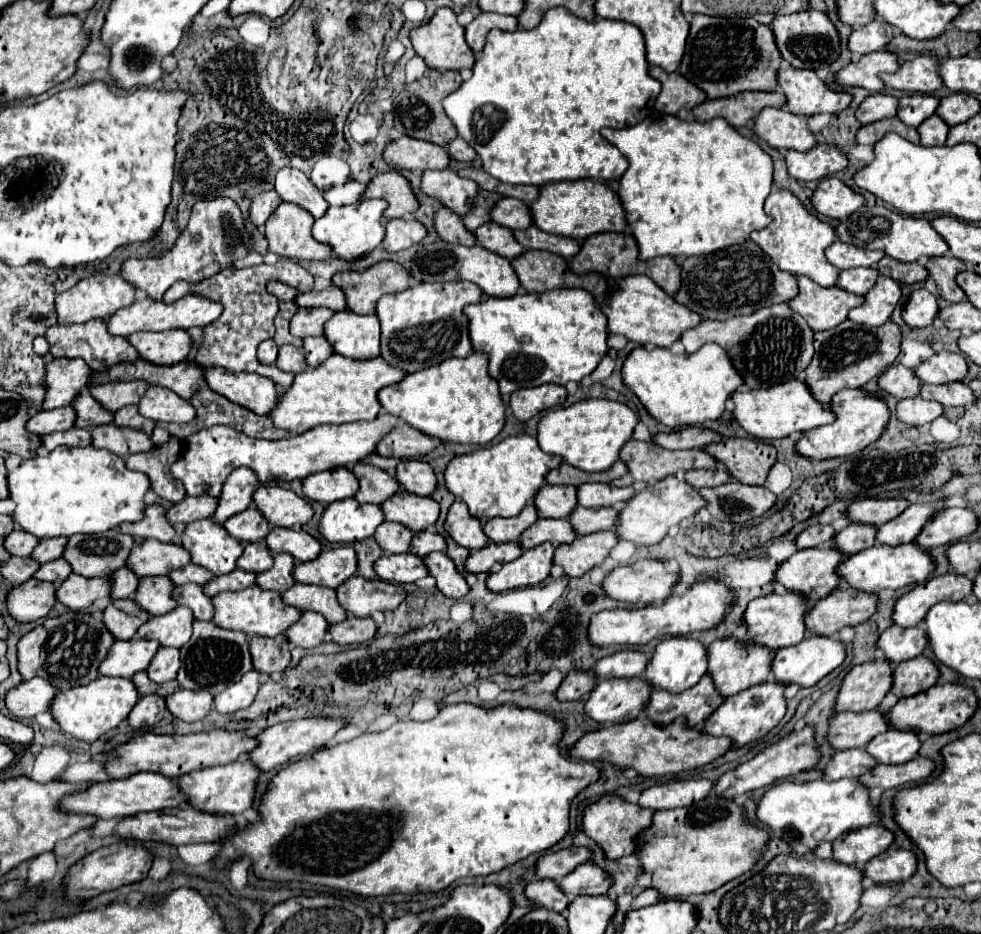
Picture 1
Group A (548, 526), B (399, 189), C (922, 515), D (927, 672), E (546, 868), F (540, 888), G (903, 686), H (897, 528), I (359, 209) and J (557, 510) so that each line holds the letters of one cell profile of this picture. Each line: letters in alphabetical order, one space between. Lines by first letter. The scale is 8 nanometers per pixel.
A
B
C H
D G
E
F
I
J

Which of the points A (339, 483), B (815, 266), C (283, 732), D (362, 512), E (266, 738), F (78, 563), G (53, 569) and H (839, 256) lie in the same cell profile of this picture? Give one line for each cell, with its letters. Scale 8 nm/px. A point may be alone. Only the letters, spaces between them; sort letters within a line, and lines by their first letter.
A
B
C E
D
F
G
H

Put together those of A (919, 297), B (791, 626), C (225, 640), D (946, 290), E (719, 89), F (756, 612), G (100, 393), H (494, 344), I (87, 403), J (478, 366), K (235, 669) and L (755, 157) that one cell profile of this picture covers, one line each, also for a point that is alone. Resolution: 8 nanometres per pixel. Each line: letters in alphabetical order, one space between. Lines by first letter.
A
B F
C K
D
E
G
H
I
J
L

